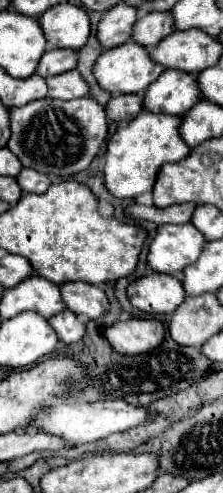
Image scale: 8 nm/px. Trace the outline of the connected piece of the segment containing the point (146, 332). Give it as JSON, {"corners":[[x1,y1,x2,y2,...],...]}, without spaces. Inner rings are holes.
{"corners":[[133,317,129,321,117,321,105,329,105,337,113,349,121,355,141,355,157,349,165,339,165,327,159,319]]}

